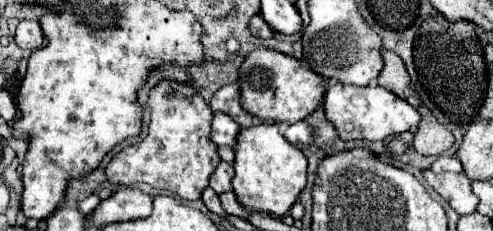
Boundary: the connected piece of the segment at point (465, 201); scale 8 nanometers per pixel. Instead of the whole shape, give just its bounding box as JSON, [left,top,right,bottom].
[423,169,477,215]

